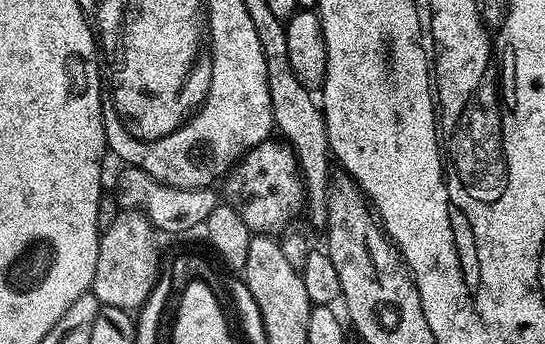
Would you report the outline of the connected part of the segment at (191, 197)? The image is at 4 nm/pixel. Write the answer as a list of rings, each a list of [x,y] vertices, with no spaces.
[[[124,167],[121,170],[116,177],[116,197],[120,200],[119,208],[147,217],[153,230],[161,234],[199,230],[210,215],[210,211],[214,211],[214,207],[218,204],[218,193],[215,188],[183,189],[162,183],[141,169]]]

